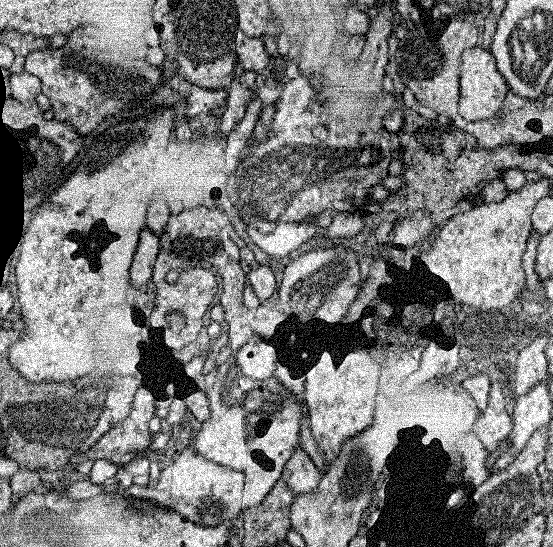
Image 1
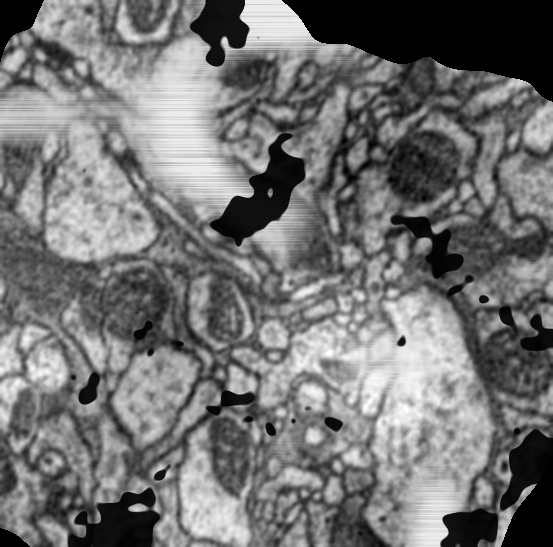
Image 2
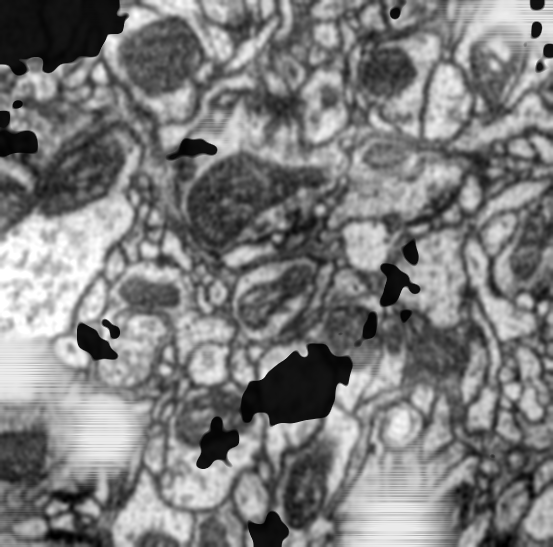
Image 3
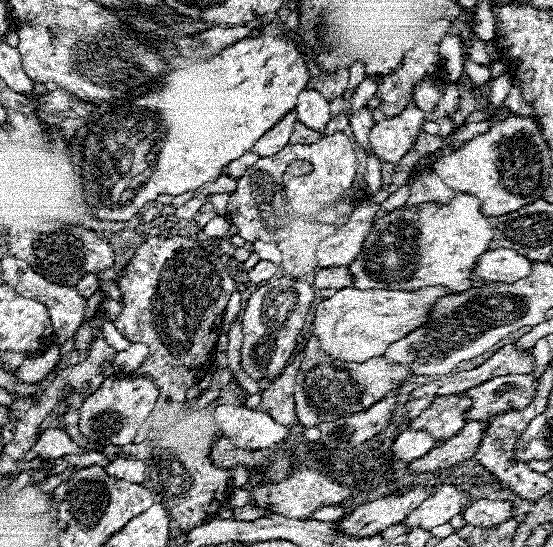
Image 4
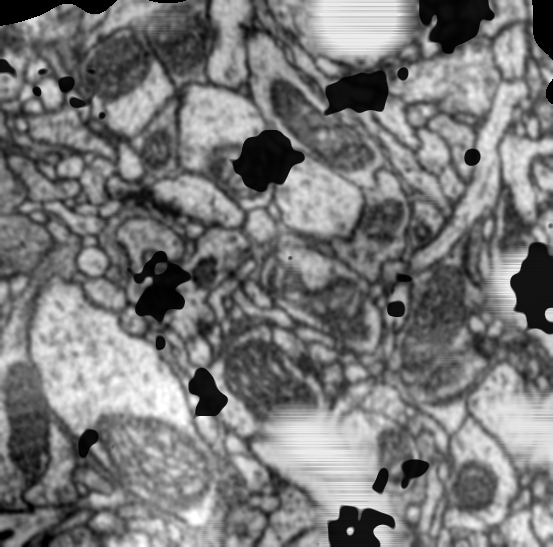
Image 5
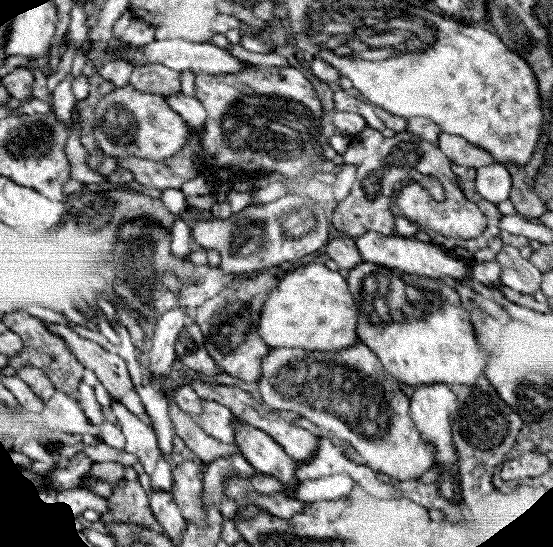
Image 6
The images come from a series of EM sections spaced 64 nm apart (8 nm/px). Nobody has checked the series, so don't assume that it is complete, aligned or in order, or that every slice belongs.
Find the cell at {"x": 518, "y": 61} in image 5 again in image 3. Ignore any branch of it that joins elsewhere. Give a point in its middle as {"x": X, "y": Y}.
{"x": 505, "y": 426}

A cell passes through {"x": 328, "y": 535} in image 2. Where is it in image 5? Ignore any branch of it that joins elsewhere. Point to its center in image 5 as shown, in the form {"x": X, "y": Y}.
{"x": 1, "y": 241}

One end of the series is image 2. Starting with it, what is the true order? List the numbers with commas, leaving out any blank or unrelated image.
2, 1, 3, 4, 6, 5

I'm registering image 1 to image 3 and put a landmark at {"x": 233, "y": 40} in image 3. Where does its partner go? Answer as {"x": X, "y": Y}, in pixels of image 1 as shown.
{"x": 271, "y": 52}

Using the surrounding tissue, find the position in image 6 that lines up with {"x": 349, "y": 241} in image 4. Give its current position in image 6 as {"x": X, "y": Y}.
{"x": 395, "y": 253}

